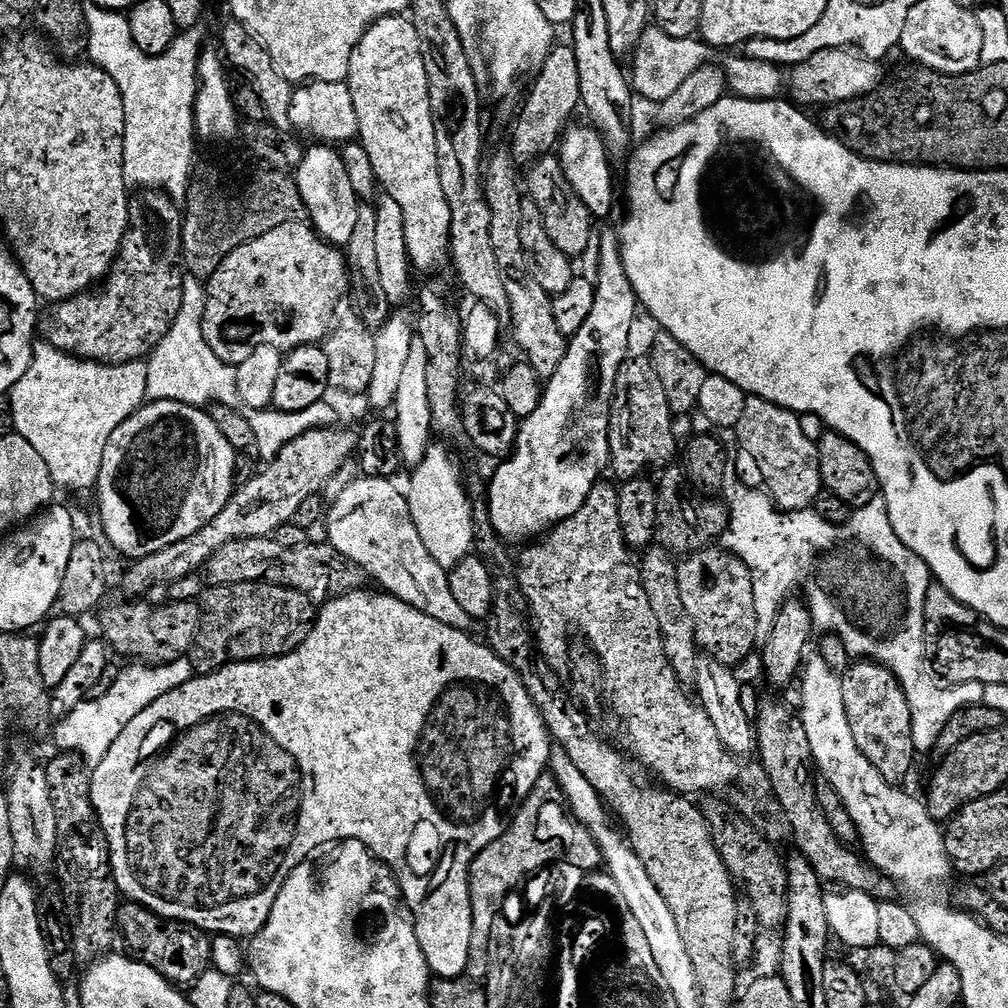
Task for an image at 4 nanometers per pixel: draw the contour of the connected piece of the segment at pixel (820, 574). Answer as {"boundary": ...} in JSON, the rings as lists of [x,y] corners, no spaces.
{"boundary":[[[740,488],[737,492],[727,493],[729,501],[726,507],[730,515],[722,537],[723,547],[752,572],[754,610],[758,614],[757,641],[770,638],[780,605],[804,591],[802,596],[812,615],[813,629],[830,636],[840,636],[852,658],[880,664],[898,678],[911,708],[912,737],[917,753],[933,751],[952,715],[960,708],[983,701],[985,685],[942,686],[933,672],[932,662],[926,656],[925,610],[926,594],[934,577],[926,562],[922,562],[922,558],[907,548],[898,534],[894,534],[886,501],[883,498],[871,500],[866,506],[855,509],[845,524],[831,524],[823,520],[816,510],[785,512],[776,507],[775,500],[767,491],[759,491]]]}

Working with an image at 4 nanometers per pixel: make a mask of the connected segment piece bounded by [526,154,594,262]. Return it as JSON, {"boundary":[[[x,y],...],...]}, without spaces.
{"boundary":[[[549,154],[541,157],[527,169],[526,173],[528,173],[528,184],[526,180],[527,199],[532,200],[534,206],[538,206],[538,214],[542,214],[542,226],[546,226],[546,234],[550,234],[550,242],[554,242],[554,246],[558,246],[558,250],[562,250],[562,254],[566,254],[569,260],[579,261],[579,256],[586,255],[588,247],[591,244],[593,247],[594,244],[594,232],[592,236],[594,217],[592,211],[586,206],[586,202],[582,202],[582,198],[576,193],[574,186],[570,186],[559,159],[555,155]]]}

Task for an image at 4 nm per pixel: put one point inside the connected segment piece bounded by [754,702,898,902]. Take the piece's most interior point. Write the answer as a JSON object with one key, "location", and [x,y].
{"location":[785,754]}

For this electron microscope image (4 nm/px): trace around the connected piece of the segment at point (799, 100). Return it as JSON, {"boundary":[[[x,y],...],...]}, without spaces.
{"boundary":[[[840,47],[822,50],[814,54],[808,61],[796,65],[790,72],[790,92],[792,88],[791,99],[797,105],[808,106],[804,104],[828,104],[824,106],[839,106],[845,104],[848,100],[856,100],[860,96],[869,96],[877,88],[885,83],[884,64],[879,60],[869,60],[866,54],[855,47]]]}

